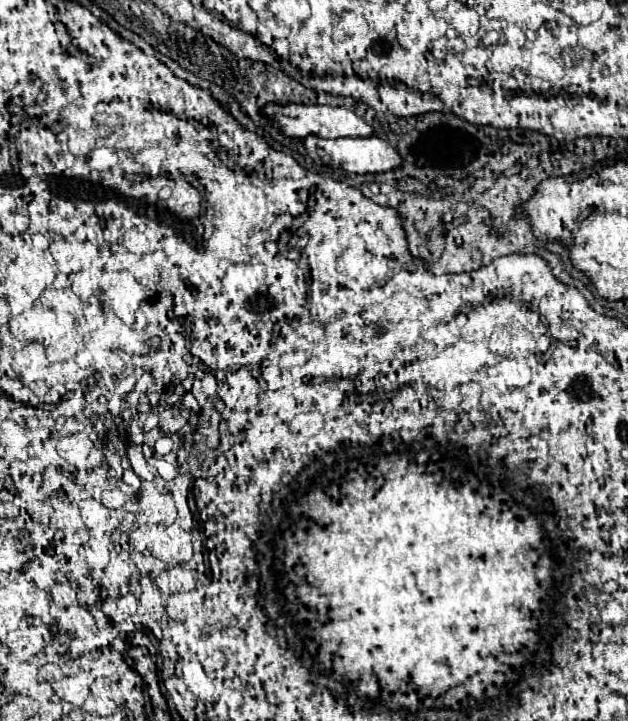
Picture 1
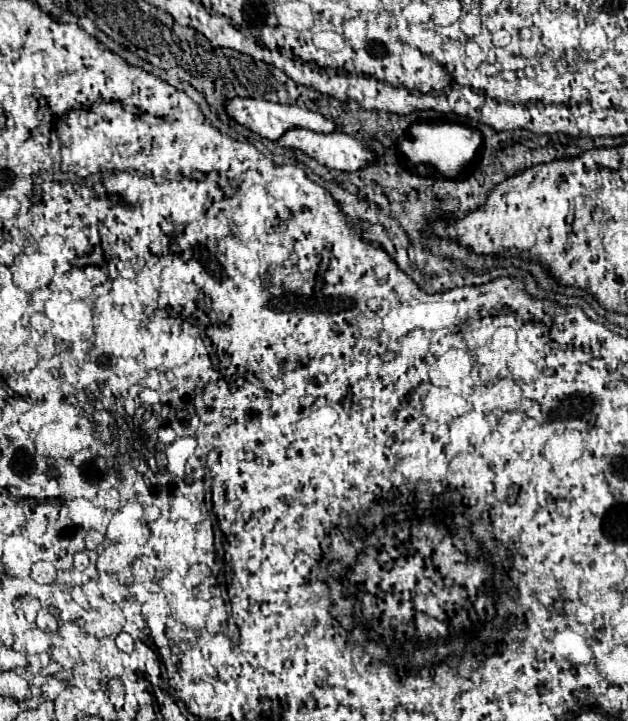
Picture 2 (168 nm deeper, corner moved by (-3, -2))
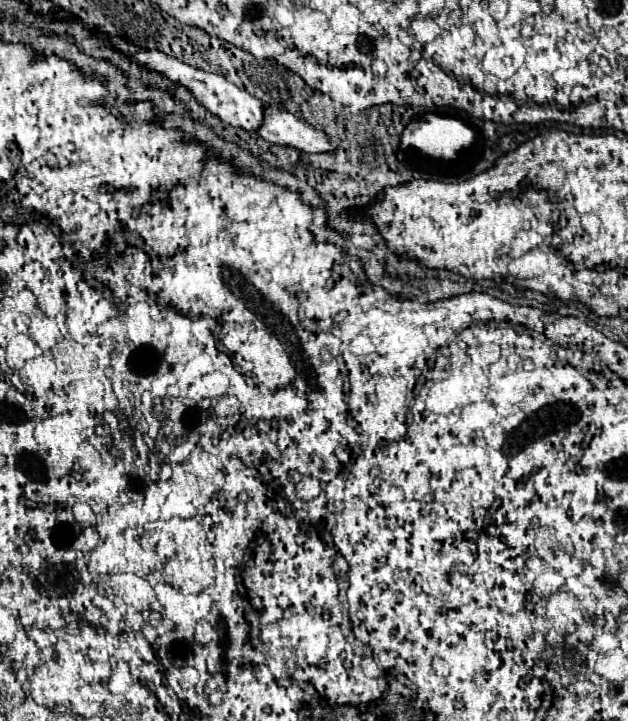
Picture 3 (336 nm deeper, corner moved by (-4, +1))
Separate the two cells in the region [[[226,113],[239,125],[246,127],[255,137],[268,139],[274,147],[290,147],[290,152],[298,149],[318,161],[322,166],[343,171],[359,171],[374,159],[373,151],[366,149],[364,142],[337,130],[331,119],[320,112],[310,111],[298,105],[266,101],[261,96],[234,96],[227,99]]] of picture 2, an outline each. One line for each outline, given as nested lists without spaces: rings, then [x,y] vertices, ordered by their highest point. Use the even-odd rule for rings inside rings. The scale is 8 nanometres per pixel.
[[[234,96],[234,98],[227,99],[225,103],[226,113],[236,123],[249,129],[255,137],[268,139],[272,143],[277,141],[285,131],[293,127],[303,127],[317,133],[333,133],[334,130],[337,130],[334,121],[322,116],[320,112],[310,111],[310,109],[298,107],[298,105],[266,101],[261,96]]]
[[[293,127],[273,144],[274,147],[290,147],[290,152],[298,149],[340,174],[343,171],[359,171],[374,159],[373,151],[366,149],[364,142],[339,130],[317,133],[303,127]]]

